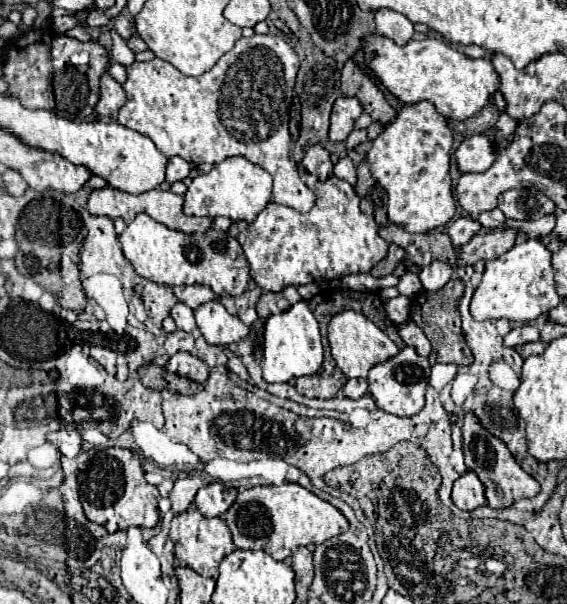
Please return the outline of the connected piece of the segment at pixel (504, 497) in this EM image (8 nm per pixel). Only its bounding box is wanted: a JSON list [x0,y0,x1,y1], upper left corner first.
[463,413,539,509]

